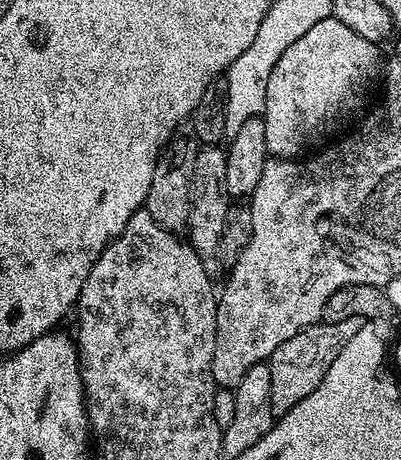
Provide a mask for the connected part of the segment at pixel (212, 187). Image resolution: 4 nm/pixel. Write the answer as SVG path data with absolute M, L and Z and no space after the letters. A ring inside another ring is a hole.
M201 147L195 163L192 204L186 225L188 241L198 256L202 258L207 276L213 280L221 279L226 270L226 266L220 258L224 224L226 224L226 216L232 205L231 197L225 190L227 157L228 153L223 147ZM211 266L215 267L214 272L211 271Z

